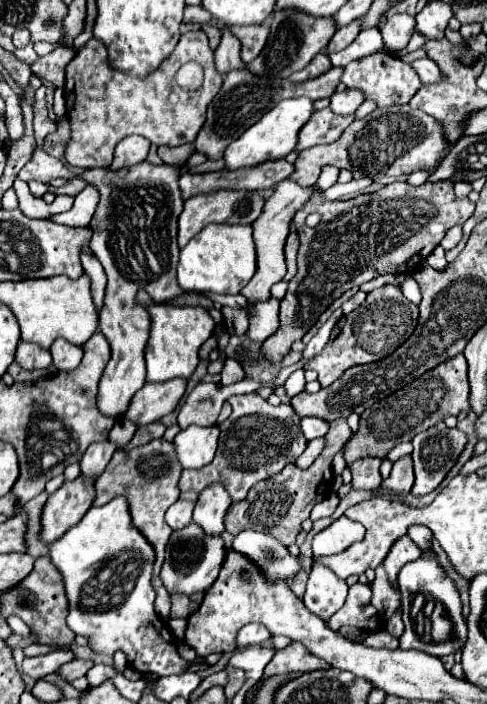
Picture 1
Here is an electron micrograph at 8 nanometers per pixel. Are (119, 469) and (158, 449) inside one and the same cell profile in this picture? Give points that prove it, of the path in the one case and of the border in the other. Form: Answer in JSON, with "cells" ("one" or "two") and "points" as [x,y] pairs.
{"cells":"one","points":[[138,461]]}

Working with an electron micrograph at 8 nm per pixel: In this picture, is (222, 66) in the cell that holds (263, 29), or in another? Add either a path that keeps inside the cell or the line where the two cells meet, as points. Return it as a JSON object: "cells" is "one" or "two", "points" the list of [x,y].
{"cells":"two","points":[[227,28],[228,31],[231,31],[240,40],[241,58],[245,61],[246,65]]}

